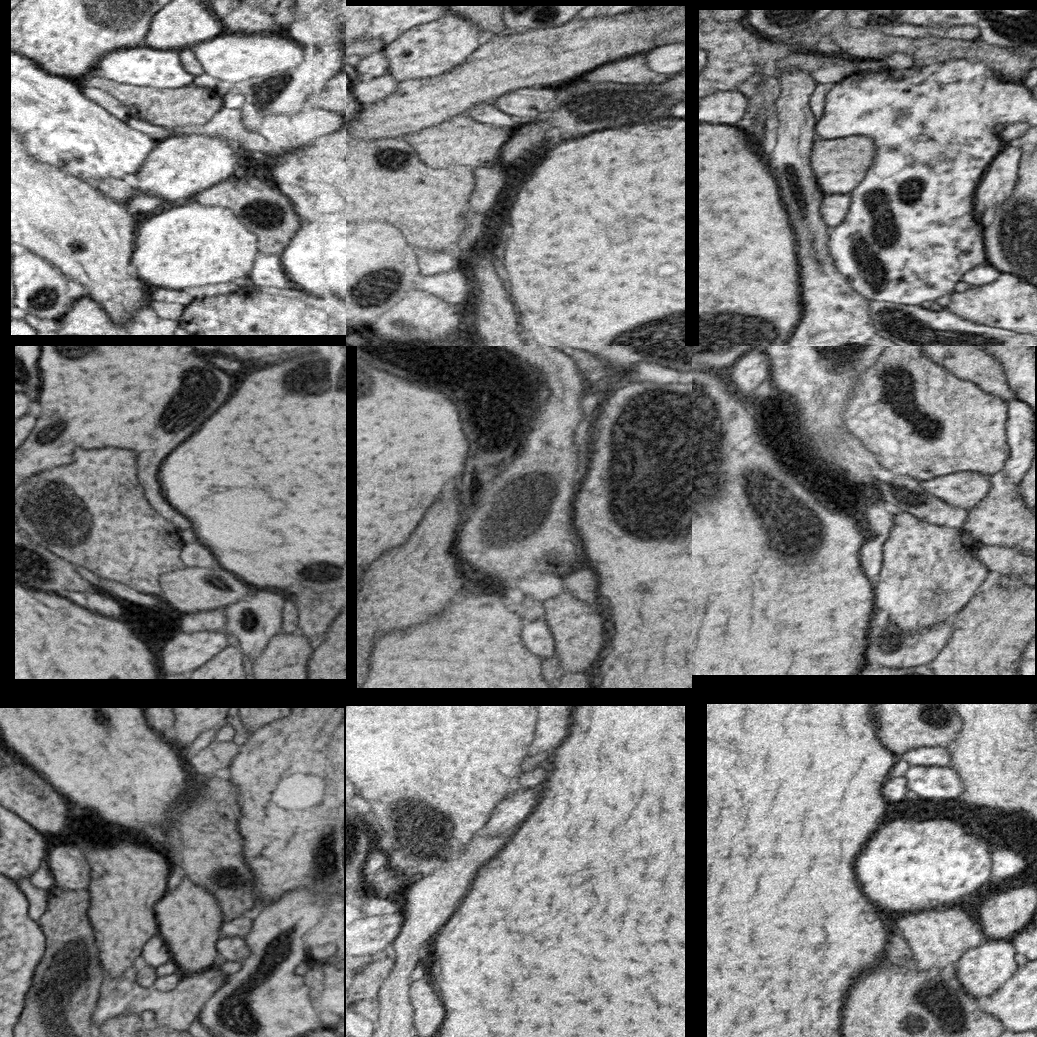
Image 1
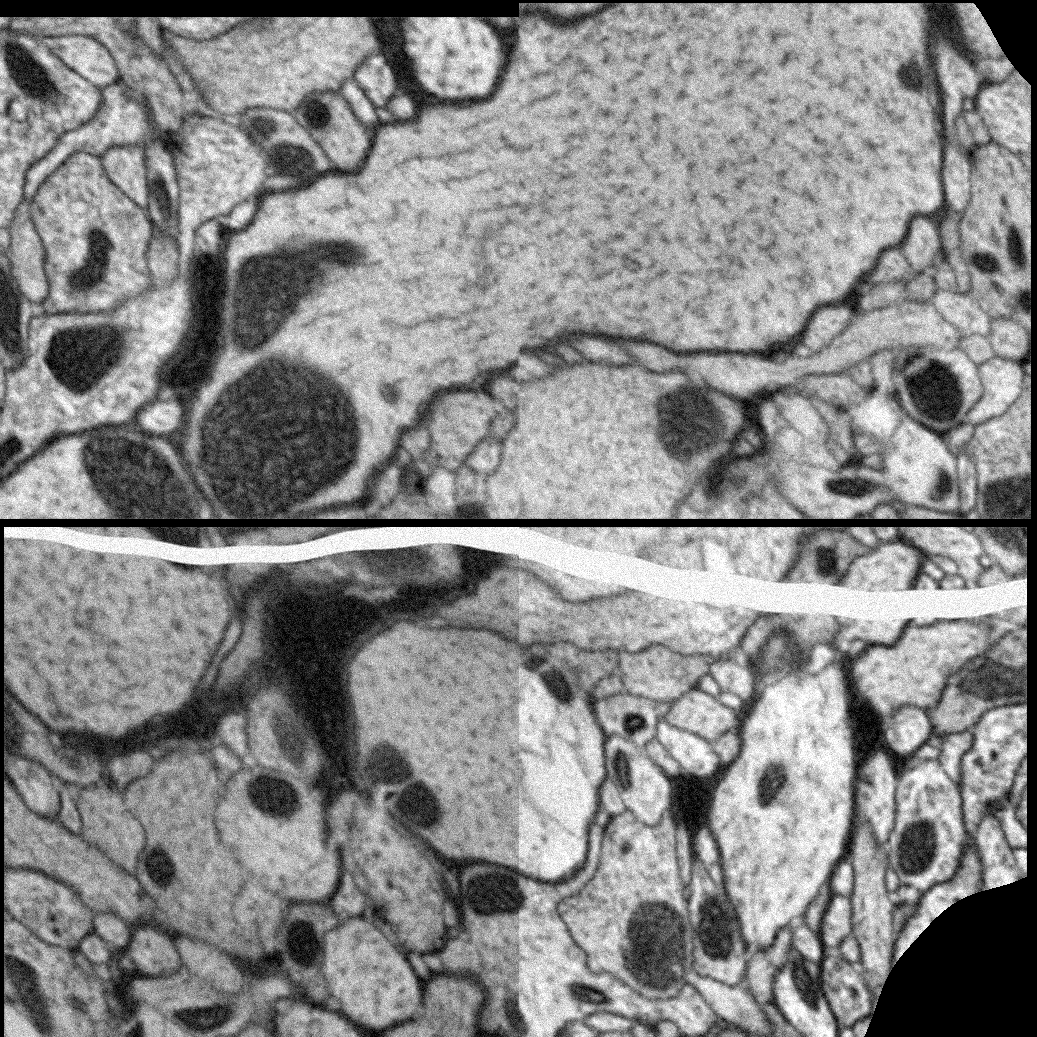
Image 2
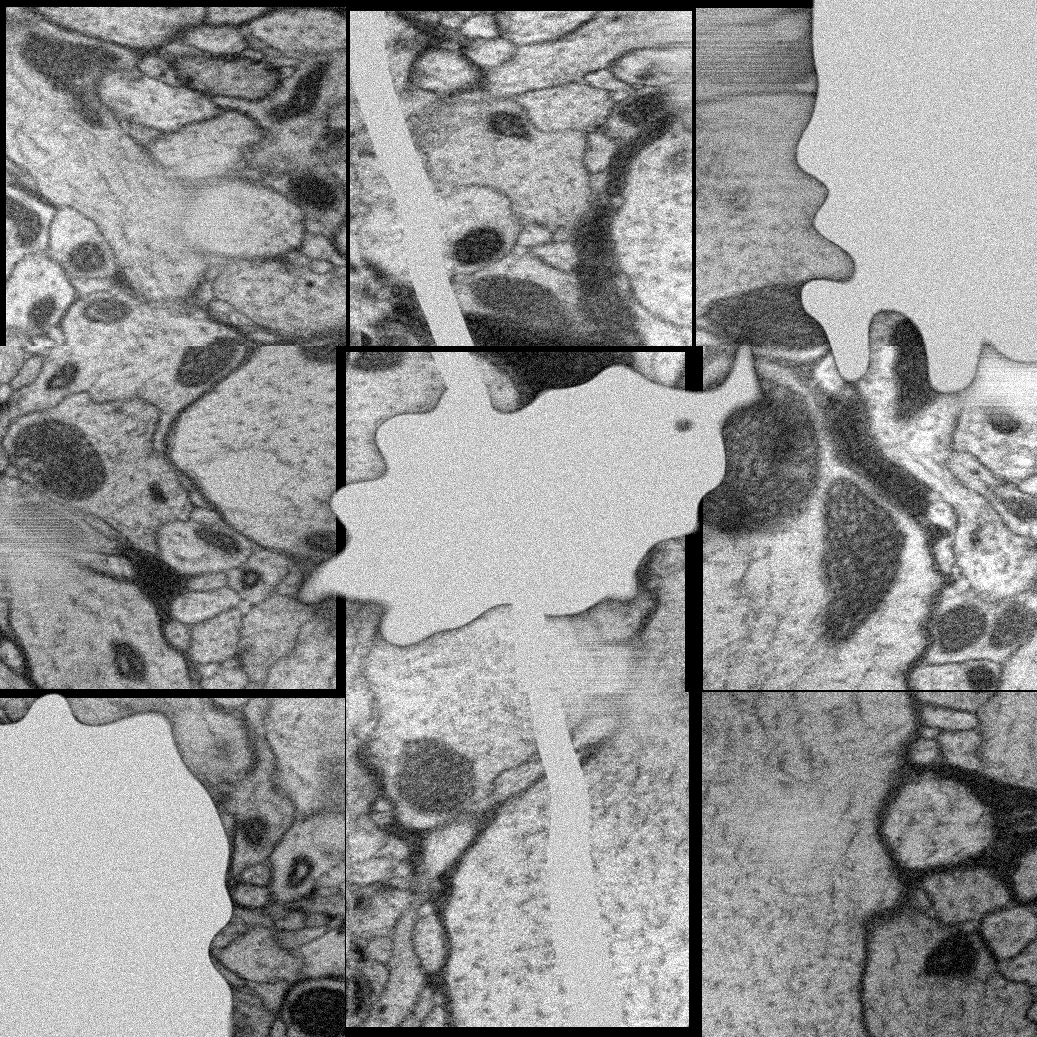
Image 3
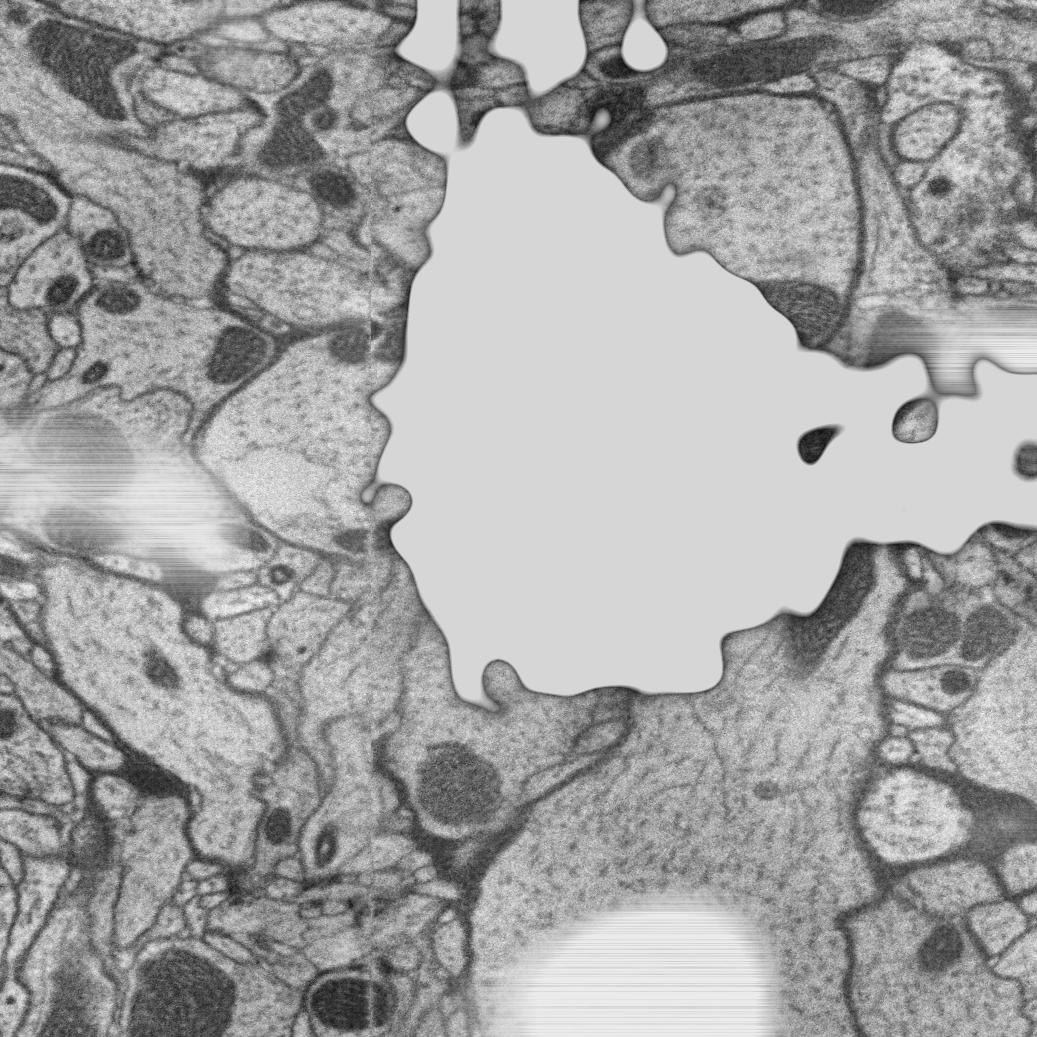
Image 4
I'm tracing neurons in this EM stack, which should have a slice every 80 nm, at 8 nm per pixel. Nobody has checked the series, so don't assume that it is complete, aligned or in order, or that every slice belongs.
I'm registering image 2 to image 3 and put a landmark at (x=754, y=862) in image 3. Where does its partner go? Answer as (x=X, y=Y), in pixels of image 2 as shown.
(x=589, y=162)

